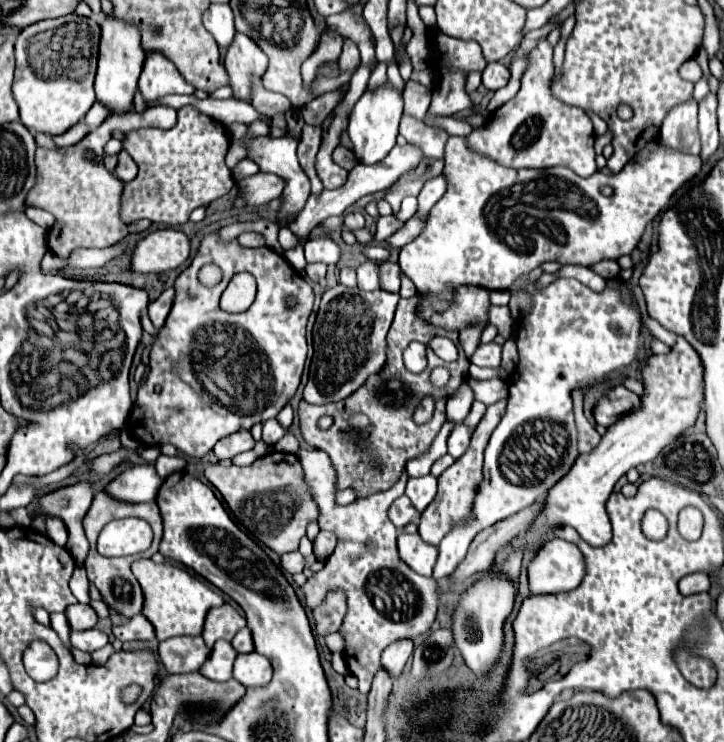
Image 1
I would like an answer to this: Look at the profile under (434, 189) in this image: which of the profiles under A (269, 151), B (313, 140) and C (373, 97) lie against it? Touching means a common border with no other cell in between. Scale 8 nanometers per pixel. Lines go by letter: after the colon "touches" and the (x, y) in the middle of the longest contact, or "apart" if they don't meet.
A: apart
B: apart
C: apart

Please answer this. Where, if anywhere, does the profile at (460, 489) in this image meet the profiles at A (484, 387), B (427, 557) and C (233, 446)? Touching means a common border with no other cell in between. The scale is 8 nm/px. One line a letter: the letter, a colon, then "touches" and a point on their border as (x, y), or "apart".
A: touches (497, 401)
B: touches (425, 541)
C: apart

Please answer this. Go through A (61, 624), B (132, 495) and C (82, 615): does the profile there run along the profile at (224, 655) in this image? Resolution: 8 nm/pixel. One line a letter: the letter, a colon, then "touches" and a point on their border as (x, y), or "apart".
A: apart
B: apart
C: apart

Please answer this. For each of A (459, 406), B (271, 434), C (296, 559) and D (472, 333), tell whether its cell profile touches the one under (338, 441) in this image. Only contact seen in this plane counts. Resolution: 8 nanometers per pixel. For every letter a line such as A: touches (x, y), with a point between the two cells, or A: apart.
A: touches (449, 397)
B: apart
C: apart
D: touches (461, 346)

